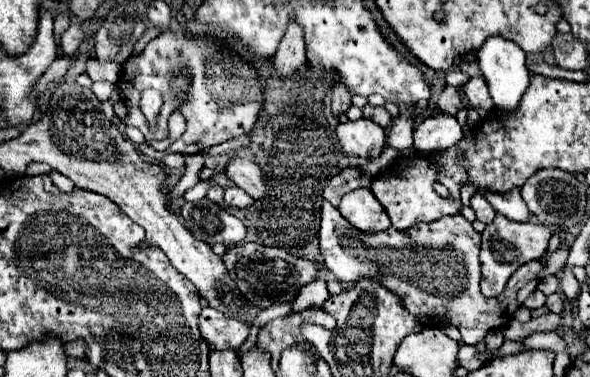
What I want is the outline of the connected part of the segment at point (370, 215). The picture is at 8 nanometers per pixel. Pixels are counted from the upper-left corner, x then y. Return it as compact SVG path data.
M358 188L342 196L340 214L362 232L380 232L390 228L390 218L368 188Z

